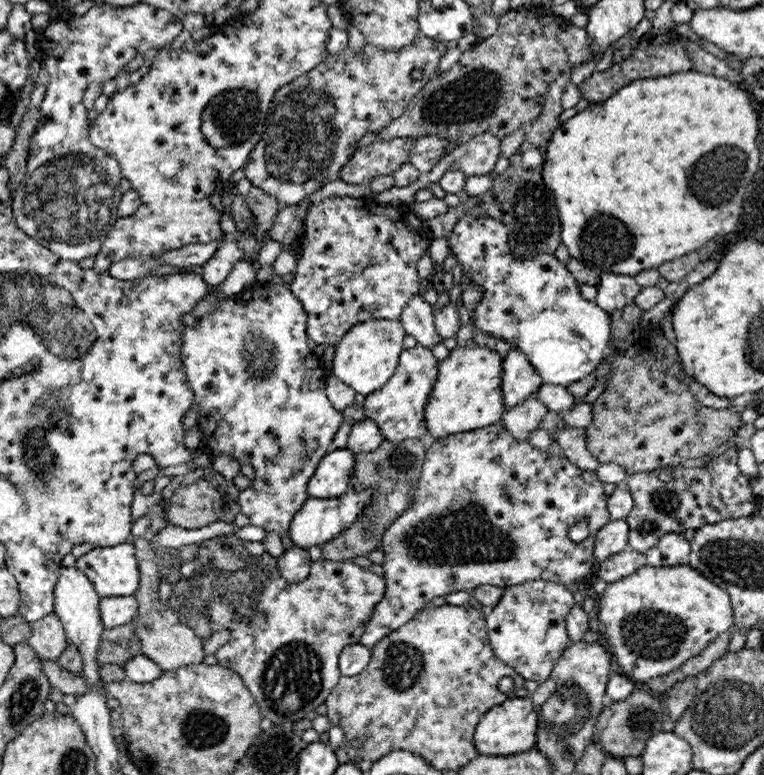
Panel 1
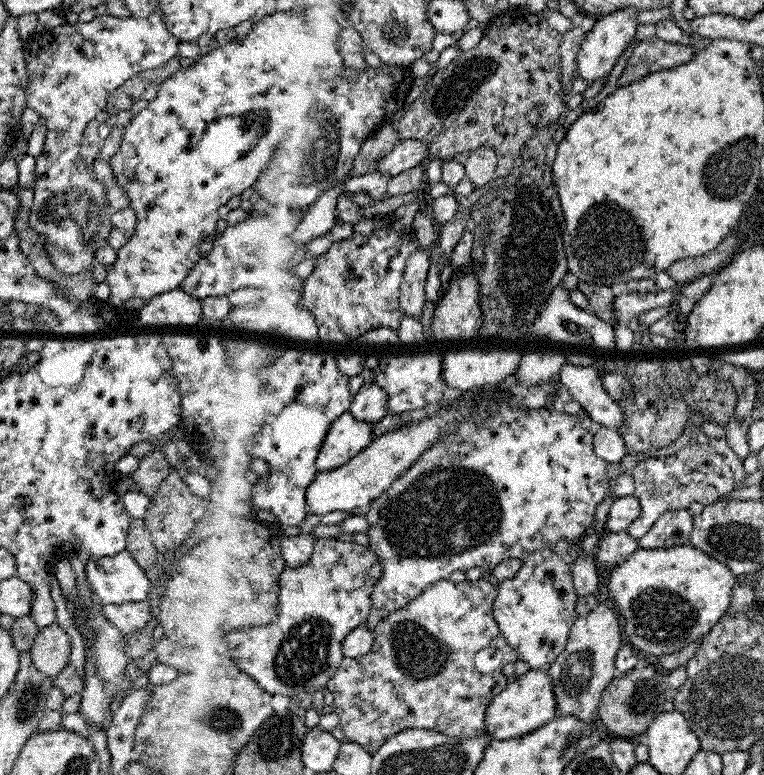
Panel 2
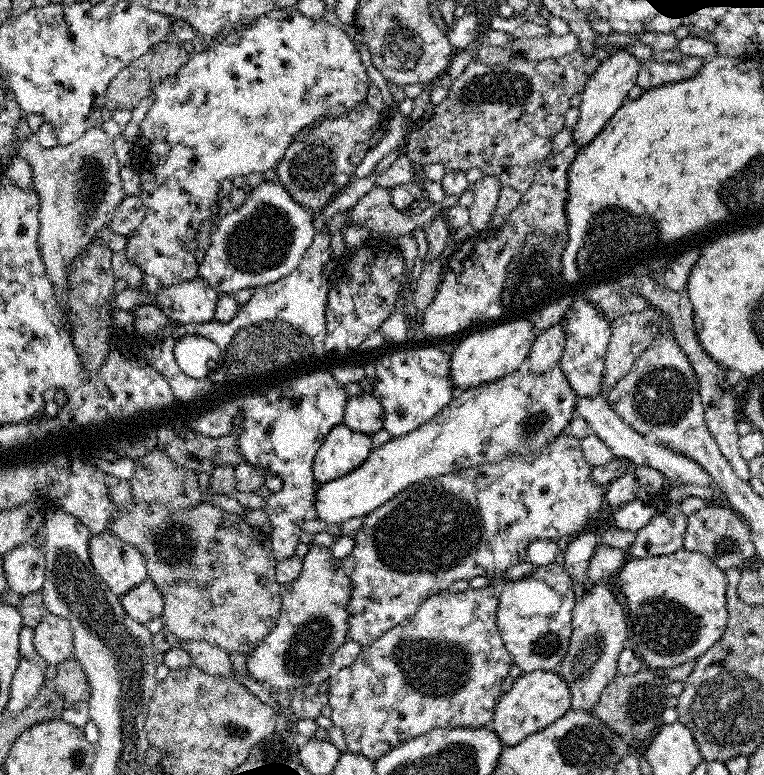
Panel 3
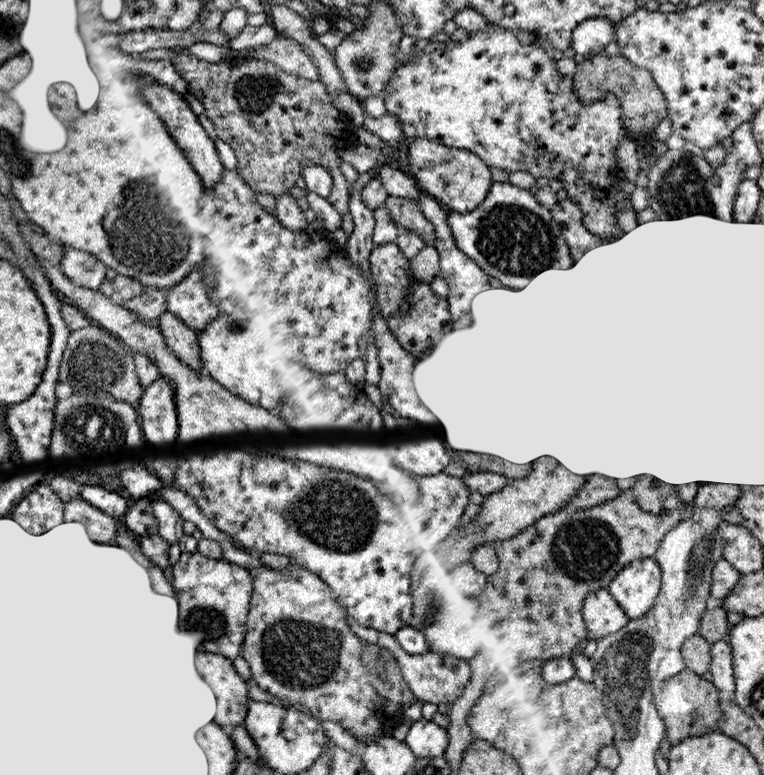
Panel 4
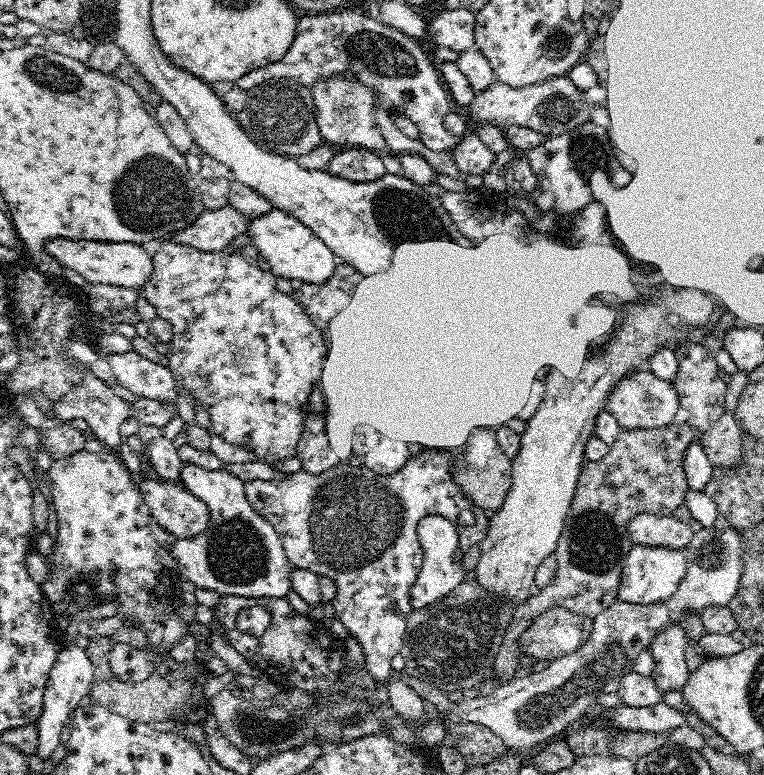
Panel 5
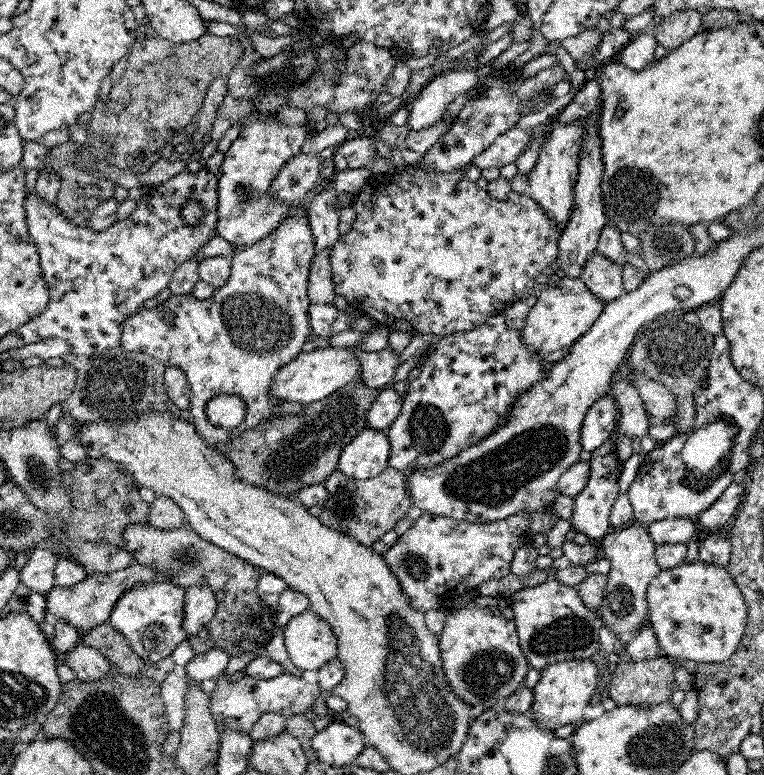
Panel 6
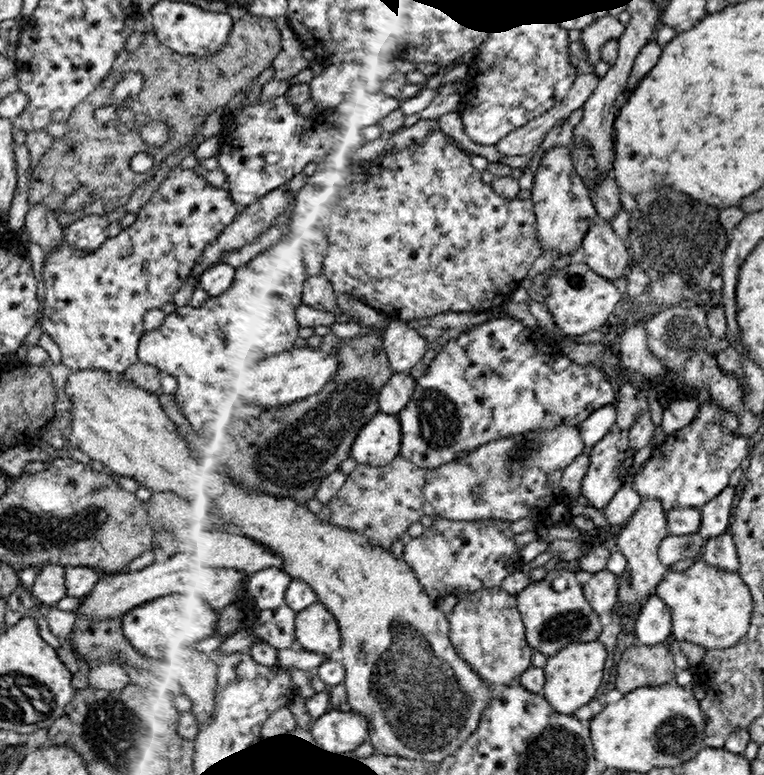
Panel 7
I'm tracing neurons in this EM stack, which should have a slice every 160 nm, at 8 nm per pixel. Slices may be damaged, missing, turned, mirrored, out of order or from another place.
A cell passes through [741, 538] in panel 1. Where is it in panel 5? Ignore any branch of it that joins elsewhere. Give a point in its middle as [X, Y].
[453, 29]

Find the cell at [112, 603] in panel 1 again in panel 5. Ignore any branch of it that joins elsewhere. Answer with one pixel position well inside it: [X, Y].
[651, 529]

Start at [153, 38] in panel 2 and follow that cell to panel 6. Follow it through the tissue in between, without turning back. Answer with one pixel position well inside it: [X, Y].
[77, 26]

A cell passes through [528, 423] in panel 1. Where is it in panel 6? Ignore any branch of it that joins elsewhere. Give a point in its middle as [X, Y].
[603, 277]

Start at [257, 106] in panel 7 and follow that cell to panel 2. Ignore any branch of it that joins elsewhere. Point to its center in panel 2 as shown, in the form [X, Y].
[253, 256]

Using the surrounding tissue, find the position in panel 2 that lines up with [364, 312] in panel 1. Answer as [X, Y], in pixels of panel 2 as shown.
[366, 327]

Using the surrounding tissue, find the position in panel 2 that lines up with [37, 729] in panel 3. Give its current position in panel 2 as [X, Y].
[39, 745]

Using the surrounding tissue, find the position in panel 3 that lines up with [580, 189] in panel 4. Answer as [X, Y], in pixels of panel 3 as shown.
[194, 178]

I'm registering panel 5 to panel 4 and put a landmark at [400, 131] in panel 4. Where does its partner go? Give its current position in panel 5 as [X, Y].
[115, 463]

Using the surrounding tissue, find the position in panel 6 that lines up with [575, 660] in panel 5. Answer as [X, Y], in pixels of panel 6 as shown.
[72, 512]

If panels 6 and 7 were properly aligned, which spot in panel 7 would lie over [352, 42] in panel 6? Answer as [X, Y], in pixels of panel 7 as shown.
[350, 50]

